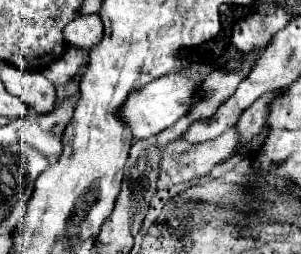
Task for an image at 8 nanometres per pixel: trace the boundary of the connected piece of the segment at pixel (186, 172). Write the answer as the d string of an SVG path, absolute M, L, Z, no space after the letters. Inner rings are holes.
M234 128L198 146L186 146L186 142L176 140L164 148L160 178L170 178L172 184L200 178L208 174L218 162L230 158L238 150L238 146L240 138Z

